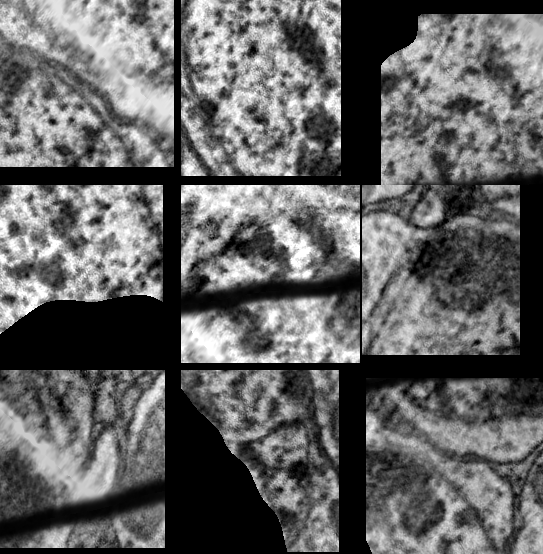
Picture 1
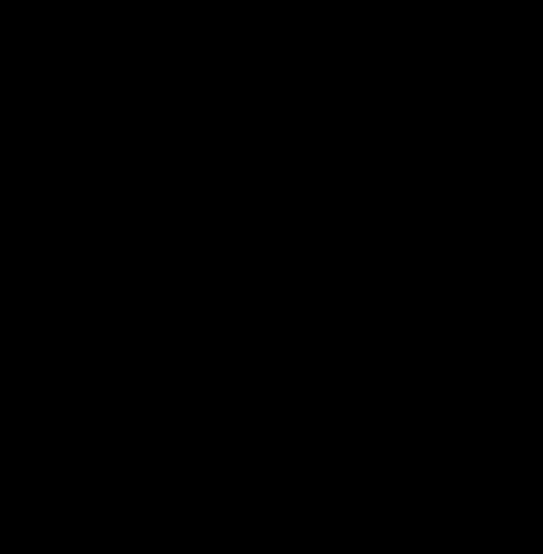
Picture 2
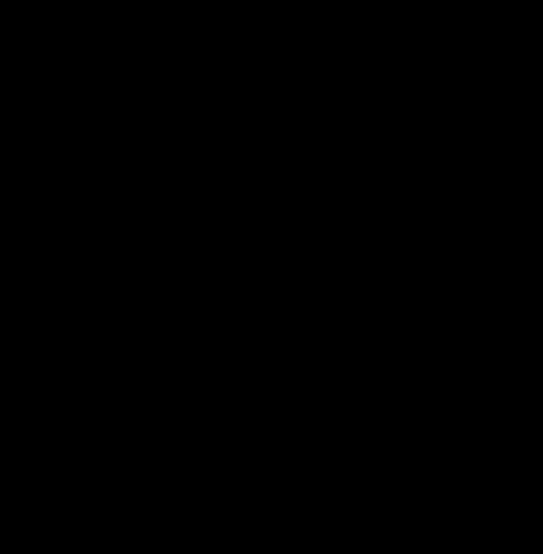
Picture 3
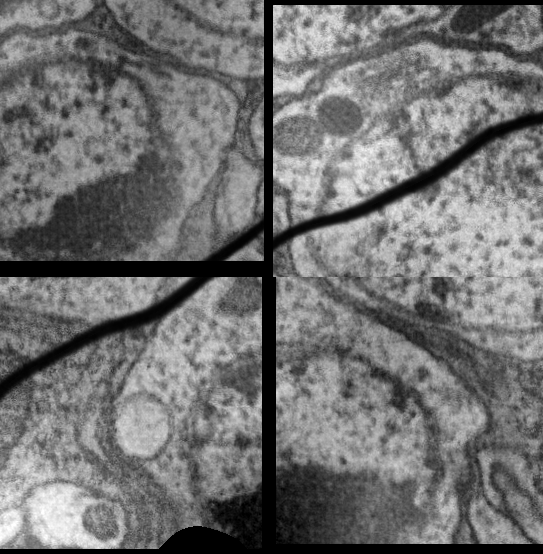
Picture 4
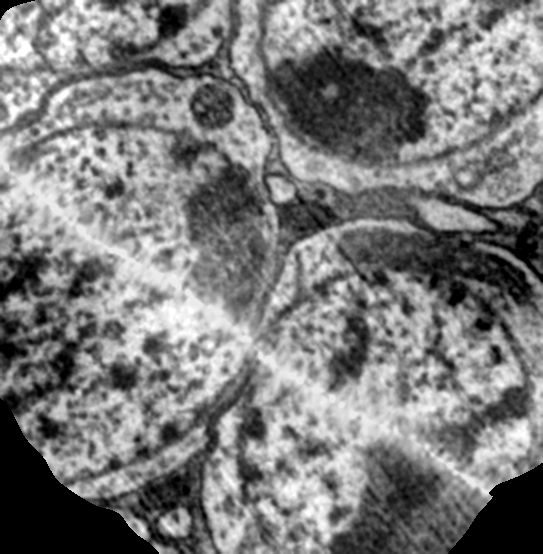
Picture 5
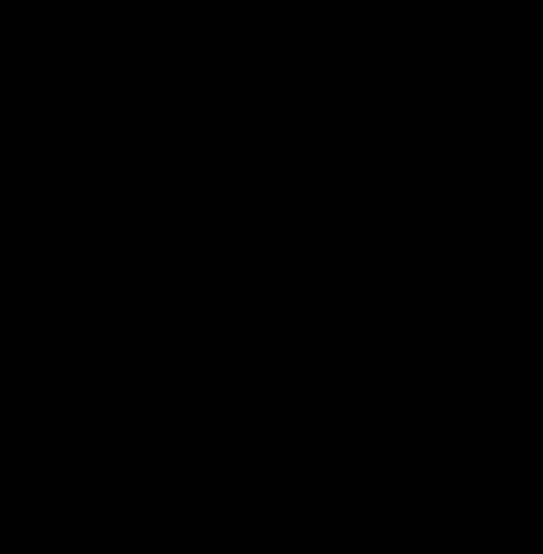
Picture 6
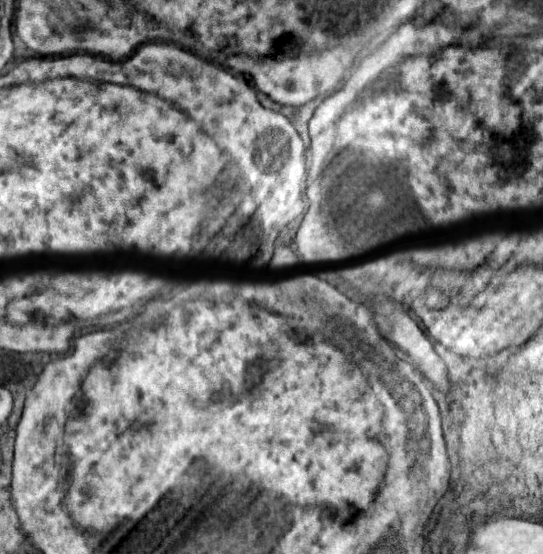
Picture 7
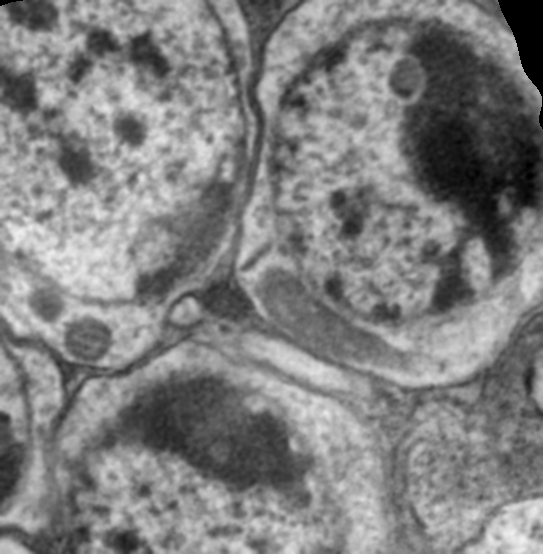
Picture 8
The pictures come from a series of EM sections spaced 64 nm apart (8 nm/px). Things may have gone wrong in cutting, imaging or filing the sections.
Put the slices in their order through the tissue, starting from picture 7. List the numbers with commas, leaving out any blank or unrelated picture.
7, 5, 1, 8, 4

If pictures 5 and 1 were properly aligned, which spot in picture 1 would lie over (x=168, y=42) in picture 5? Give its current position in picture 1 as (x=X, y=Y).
(x=488, y=525)

